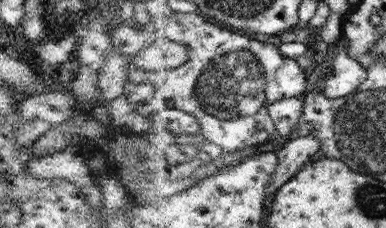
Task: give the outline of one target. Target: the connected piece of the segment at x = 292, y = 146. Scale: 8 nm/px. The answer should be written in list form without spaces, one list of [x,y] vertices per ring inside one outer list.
[[[311,135],[288,140],[279,151],[279,169],[272,177],[272,184],[268,185],[268,198],[276,196],[278,190],[292,180],[292,174],[298,174],[320,149],[322,142]]]

